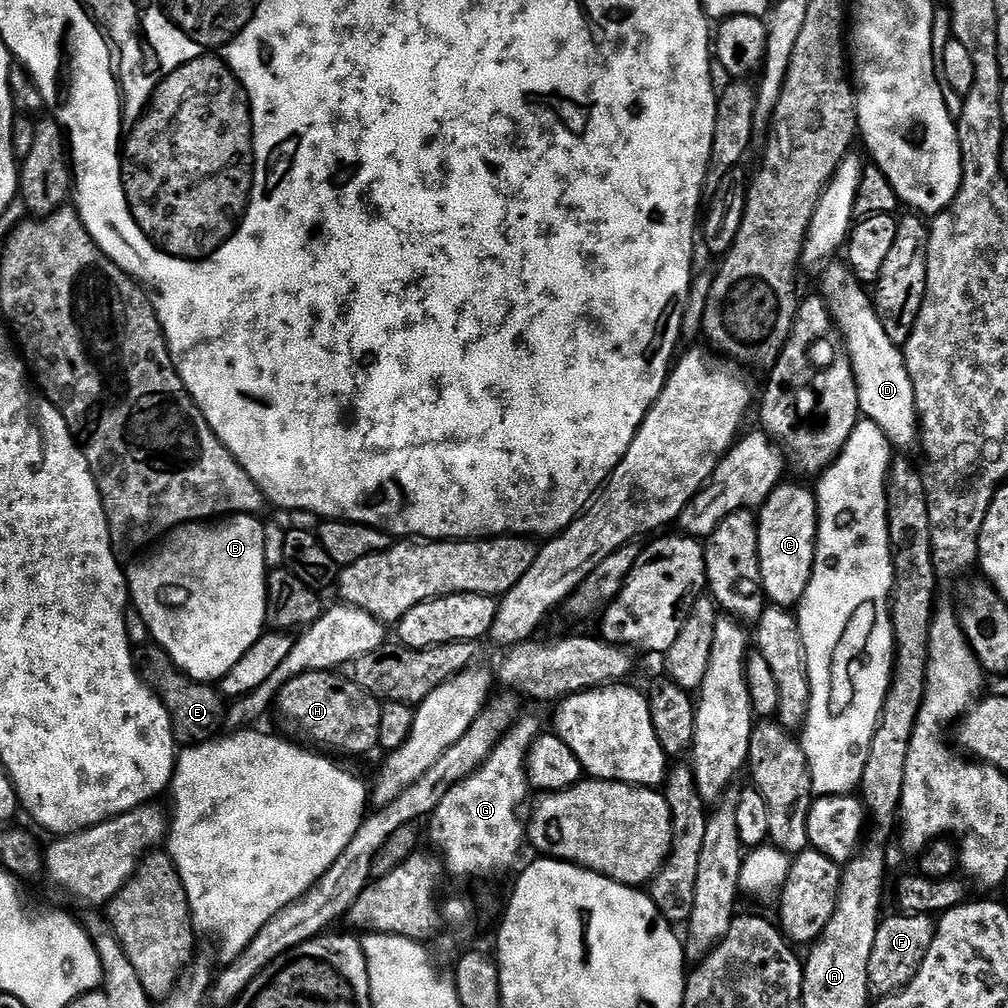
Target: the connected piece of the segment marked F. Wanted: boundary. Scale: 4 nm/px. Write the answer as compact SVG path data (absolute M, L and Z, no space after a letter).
M885 915L881 919L874 938L874 950L870 950L868 991L876 998L890 996L913 980L936 937L937 921L932 916L895 915Z

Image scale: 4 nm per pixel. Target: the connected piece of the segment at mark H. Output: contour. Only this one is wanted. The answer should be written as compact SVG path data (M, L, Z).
M339 671L303 672L298 678L291 680L280 691L278 712L288 719L288 724L300 736L321 744L324 748L333 748L336 752L368 752L380 743L380 727L382 726L383 707L381 701L371 696L362 686L358 686L347 675Z

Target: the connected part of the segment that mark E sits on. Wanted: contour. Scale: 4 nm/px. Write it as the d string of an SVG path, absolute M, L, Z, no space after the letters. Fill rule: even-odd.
M148 646L139 653L138 664L145 684L166 706L177 741L181 745L204 744L219 737L226 724L226 700L211 683L192 680L159 646ZM145 651L145 652L144 652ZM213 688L213 689L212 689ZM220 727L222 729L220 729Z

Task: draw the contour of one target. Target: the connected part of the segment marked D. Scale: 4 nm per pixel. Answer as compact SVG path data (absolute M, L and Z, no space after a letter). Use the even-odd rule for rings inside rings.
M832 262L823 269L824 289L822 295L832 310L848 346L852 369L856 378L861 413L872 420L886 434L893 449L917 447L921 439L920 410L916 405L914 382L904 361L901 345L890 342L886 326L876 313L876 306L869 289L857 280L847 263Z

